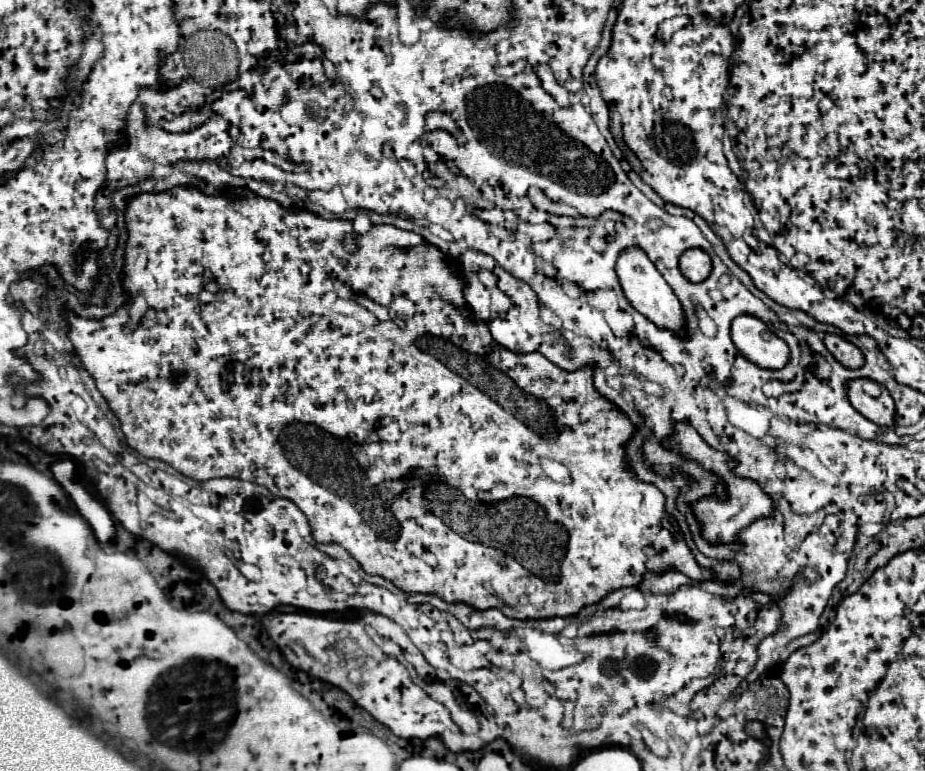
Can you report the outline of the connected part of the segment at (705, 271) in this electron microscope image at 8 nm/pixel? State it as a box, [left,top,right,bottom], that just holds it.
[679,248,711,282]

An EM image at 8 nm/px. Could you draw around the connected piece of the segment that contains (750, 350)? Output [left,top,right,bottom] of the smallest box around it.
[731,314,789,370]

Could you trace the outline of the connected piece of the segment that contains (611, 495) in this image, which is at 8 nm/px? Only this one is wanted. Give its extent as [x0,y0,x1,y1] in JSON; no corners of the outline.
[67,186,713,620]

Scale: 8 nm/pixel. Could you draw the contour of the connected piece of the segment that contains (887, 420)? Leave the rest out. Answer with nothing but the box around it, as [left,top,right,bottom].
[847,380,895,426]

